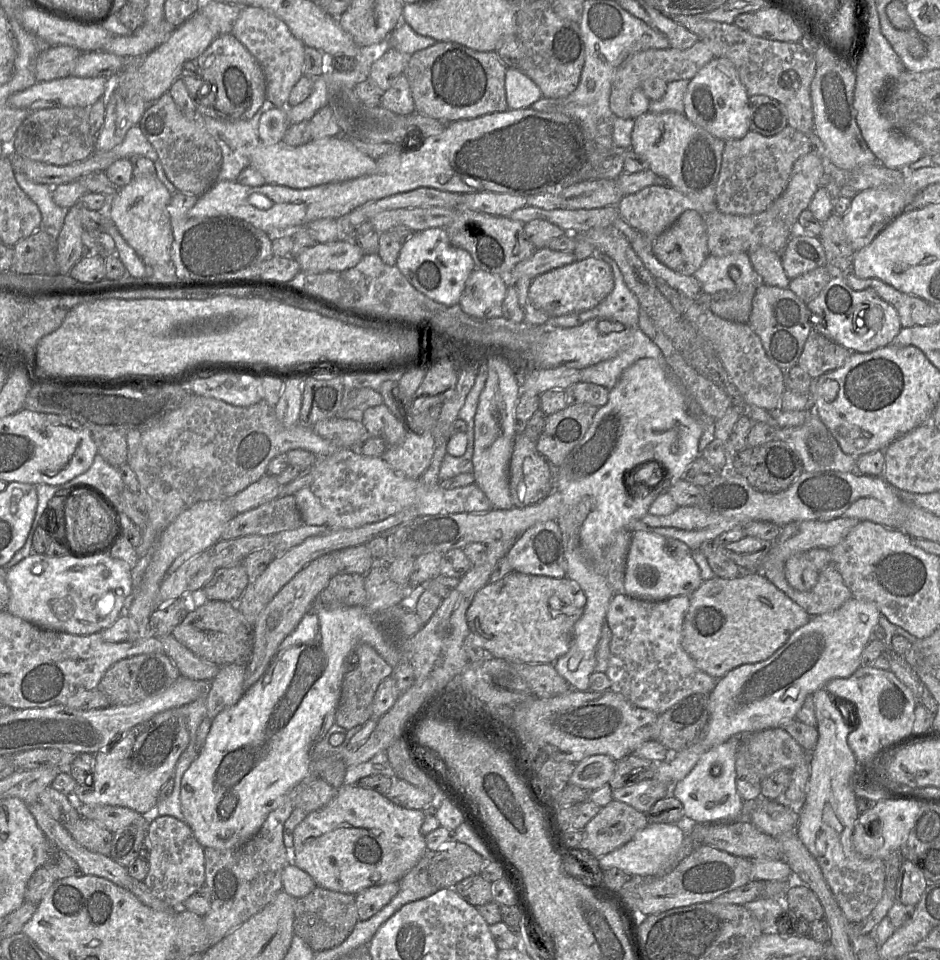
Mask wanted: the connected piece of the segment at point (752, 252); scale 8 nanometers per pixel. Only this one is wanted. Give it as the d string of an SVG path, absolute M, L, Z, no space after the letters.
M757 246L750 248L747 255L762 284L788 288L790 280L783 269L781 253L771 251L764 246Z

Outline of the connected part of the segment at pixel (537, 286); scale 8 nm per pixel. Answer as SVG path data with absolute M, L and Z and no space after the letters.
M590 256L532 279L529 298L535 307L547 313L549 317L556 317L594 308L612 292L613 288L614 278L610 265L600 258Z

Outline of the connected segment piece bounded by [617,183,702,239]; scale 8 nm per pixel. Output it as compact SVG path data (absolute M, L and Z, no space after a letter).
M665 183L647 186L635 194L624 196L617 206L620 217L650 239L655 239L665 231L684 211L695 210L702 213L700 203Z

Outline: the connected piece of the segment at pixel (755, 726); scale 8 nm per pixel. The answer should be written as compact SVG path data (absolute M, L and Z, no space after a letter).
M852 597L840 608L812 617L807 624L791 634L785 644L768 659L752 664L744 664L729 671L716 681L709 693L709 720L703 734L685 749L673 752L668 759L659 762L653 779L673 785L682 780L696 765L703 753L731 737L776 728L796 718L807 696L834 678L847 678L861 666L861 655L866 644L872 639L874 627L879 623L881 612L869 601Z

